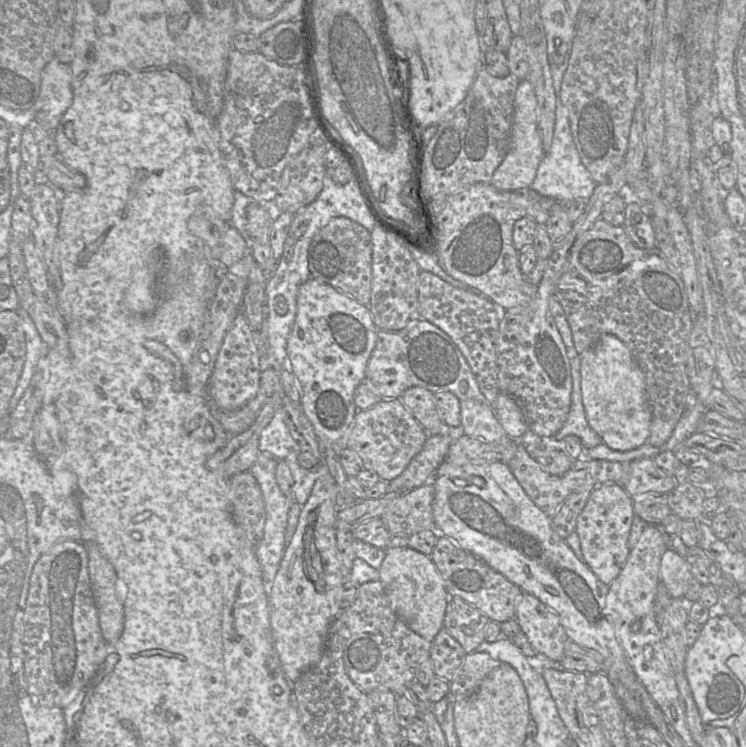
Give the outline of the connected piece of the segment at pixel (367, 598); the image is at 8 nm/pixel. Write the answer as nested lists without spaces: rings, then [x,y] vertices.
[[[380,580],[362,584],[355,602],[340,615],[347,628],[344,646],[345,670],[352,682],[364,693],[388,689],[398,697],[417,680],[417,670],[430,657],[432,642],[411,630],[392,610]]]

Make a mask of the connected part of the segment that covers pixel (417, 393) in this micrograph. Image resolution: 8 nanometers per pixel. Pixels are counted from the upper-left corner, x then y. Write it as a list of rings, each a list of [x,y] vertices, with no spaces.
[[[413,386],[413,387],[408,388],[401,396],[401,400],[403,401],[407,409],[411,412],[411,414],[414,416],[414,418],[418,421],[418,423],[425,429],[425,431],[429,435],[438,435],[442,433],[447,433],[449,429],[460,429],[460,428],[450,428],[448,425],[446,425],[443,422],[438,411],[434,393],[432,393],[431,391],[427,390],[424,387]]]

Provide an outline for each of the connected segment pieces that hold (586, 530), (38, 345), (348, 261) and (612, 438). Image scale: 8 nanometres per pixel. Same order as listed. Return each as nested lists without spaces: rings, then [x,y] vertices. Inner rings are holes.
[[[605,483],[598,485],[592,491],[577,518],[575,532],[580,540],[584,562],[606,585],[619,575],[629,556],[628,537],[634,515],[634,499],[623,486],[617,483]]]
[[[20,307],[16,312],[19,314],[22,320],[22,326],[25,335],[26,353],[23,369],[13,393],[16,396],[14,397],[11,405],[9,405],[10,410],[13,410],[17,406],[19,400],[30,384],[31,378],[36,371],[39,360],[45,356],[49,349],[42,340],[34,322],[28,313]]]
[[[345,217],[331,219],[311,241],[308,268],[311,278],[368,306],[372,282],[372,243],[369,231]]]
[[[602,335],[593,347],[580,354],[580,361],[582,402],[591,429],[613,450],[629,451],[645,444],[651,433],[652,412],[644,375],[629,348],[616,336]]]

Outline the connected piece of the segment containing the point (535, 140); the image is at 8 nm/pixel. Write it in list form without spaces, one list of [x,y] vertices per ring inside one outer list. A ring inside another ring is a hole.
[[[527,79],[519,82],[513,106],[513,123],[508,151],[491,179],[491,184],[501,191],[529,188],[545,154],[537,126],[537,99],[531,83]]]

